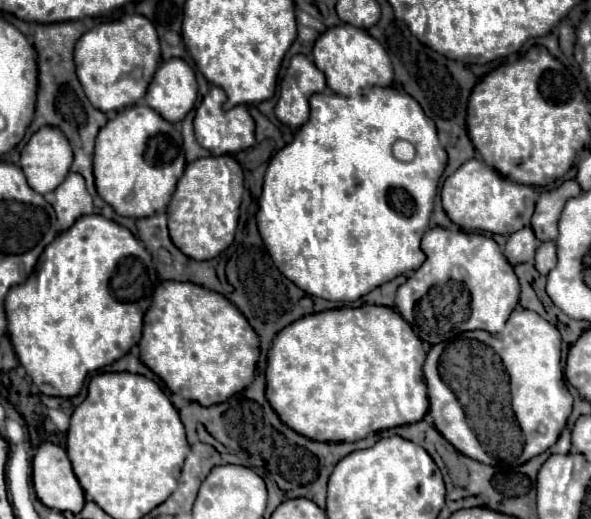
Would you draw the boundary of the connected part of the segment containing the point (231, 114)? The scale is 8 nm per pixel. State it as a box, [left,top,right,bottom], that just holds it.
[195,87,255,155]

